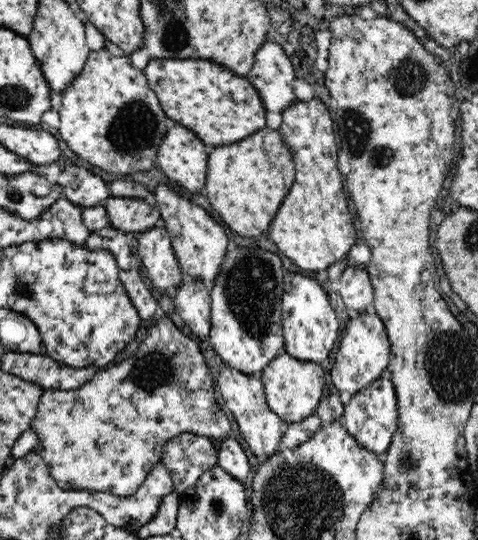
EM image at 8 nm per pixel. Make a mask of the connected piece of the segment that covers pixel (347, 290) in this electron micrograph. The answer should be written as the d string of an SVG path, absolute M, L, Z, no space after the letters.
M347 267L340 276L339 295L348 309L371 311L374 290L365 268Z

